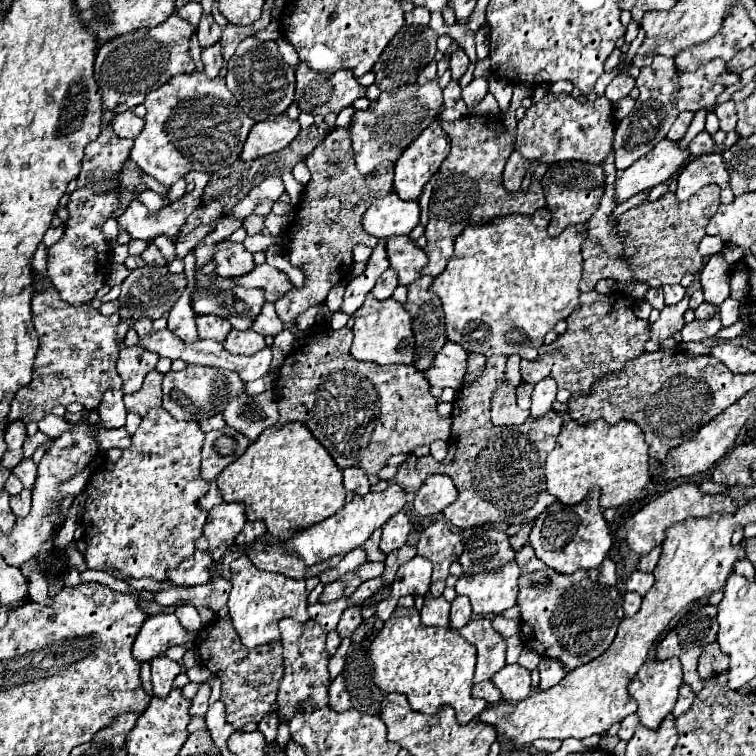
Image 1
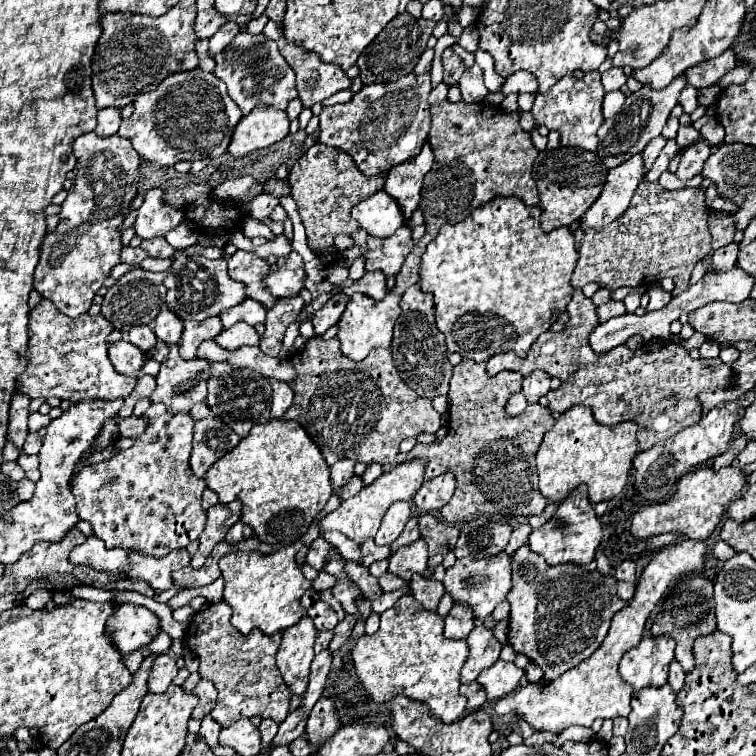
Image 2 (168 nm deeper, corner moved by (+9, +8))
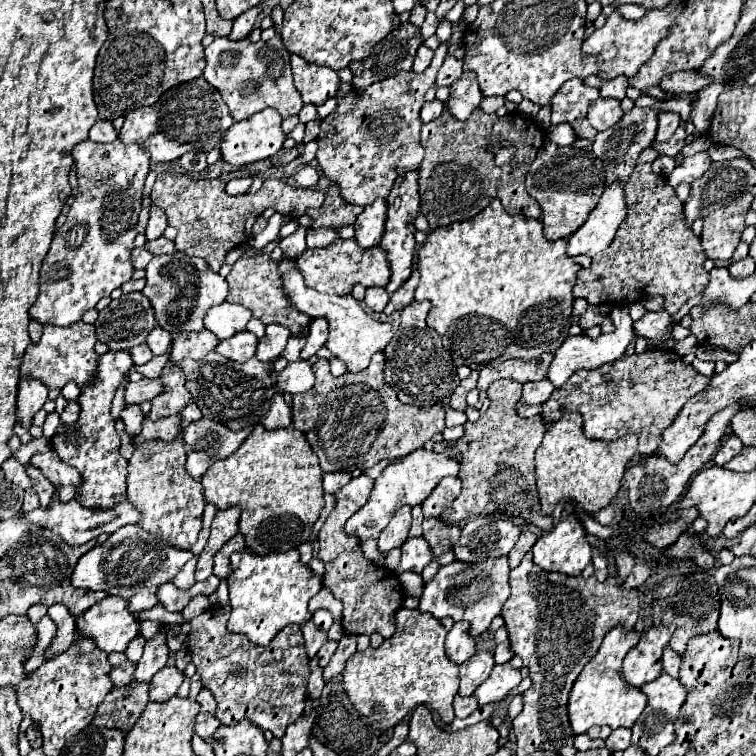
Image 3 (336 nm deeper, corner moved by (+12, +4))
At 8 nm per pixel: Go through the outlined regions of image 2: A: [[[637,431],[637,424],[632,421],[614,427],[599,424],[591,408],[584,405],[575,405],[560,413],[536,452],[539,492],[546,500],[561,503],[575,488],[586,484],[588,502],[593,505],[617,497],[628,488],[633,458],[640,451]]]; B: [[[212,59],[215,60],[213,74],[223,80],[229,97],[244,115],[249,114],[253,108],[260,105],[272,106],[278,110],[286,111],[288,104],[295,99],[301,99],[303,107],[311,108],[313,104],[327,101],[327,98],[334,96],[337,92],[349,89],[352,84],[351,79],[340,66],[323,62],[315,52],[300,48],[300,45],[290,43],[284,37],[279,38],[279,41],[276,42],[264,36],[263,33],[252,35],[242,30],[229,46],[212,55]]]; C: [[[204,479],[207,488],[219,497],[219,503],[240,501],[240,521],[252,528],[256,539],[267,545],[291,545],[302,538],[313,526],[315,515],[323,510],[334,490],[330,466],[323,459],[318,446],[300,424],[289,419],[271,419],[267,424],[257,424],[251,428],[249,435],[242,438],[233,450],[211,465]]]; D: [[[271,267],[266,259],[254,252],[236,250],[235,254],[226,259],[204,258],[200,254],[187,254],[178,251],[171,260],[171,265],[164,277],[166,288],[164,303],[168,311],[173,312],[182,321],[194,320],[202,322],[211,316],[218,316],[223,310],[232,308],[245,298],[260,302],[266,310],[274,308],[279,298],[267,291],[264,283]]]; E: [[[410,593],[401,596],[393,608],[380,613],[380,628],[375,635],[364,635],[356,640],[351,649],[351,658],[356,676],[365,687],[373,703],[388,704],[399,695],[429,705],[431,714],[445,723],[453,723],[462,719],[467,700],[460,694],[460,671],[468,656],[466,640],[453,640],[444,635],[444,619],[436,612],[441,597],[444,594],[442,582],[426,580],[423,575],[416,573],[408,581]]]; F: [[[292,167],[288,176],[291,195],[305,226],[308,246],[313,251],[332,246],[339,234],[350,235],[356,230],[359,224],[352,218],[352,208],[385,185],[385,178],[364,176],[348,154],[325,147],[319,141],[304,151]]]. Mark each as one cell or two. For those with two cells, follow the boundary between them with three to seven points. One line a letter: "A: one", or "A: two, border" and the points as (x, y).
A: one
B: two, border (278, 42), (278, 50), (294, 72), (298, 98)
C: one
D: two, border (227, 261), (227, 273), (243, 285), (246, 296)
E: two, border (409, 593), (425, 608), (435, 611)
F: one

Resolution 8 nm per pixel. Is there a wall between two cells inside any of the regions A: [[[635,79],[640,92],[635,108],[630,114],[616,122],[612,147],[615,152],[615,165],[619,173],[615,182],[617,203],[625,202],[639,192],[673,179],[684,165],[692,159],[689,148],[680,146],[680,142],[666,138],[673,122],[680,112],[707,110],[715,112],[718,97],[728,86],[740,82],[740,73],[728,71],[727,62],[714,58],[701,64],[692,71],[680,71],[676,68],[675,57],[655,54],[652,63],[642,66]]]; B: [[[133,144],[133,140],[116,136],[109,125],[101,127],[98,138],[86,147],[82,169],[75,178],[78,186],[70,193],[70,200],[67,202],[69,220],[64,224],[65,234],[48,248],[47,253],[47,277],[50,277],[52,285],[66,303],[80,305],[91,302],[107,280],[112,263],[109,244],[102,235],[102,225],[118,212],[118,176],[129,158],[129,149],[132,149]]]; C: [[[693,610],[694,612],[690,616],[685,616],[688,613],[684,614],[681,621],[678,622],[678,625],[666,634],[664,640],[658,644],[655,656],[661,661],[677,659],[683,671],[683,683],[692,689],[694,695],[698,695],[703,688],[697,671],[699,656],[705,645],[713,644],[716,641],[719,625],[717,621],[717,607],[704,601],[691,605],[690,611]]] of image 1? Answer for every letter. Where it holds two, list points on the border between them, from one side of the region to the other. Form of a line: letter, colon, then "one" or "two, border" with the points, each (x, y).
A: two, border (665, 138), (660, 139), (646, 153), (619, 171)
B: one
C: one

